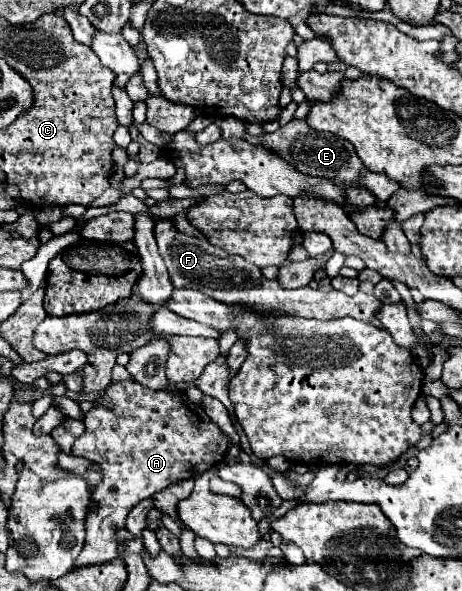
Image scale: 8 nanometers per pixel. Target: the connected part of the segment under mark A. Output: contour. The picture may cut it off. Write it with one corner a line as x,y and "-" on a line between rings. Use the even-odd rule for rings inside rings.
134,380
110,382
104,396
100,396
92,410
84,416
84,426
86,432
74,442
70,454
96,464
100,468
98,472
102,474
102,484
90,488
92,500
94,504
98,504
98,508
94,508
94,512
86,516
86,544
76,560
76,566
102,564
114,560
118,556
118,536
114,536
114,528
124,528
128,512
140,500
154,496
172,482
200,476
212,466
224,462
226,452
230,448
228,436
220,430
218,424
208,420
202,404
190,402
184,392
180,394
168,390
150,390

